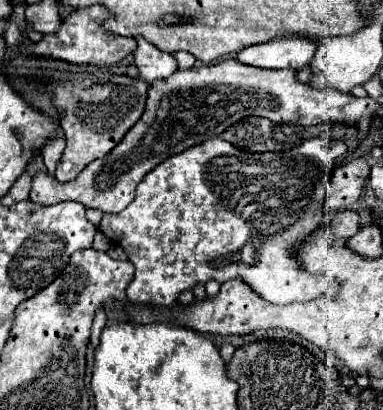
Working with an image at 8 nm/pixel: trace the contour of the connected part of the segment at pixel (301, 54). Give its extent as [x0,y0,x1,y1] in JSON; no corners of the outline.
[236,35,318,71]

